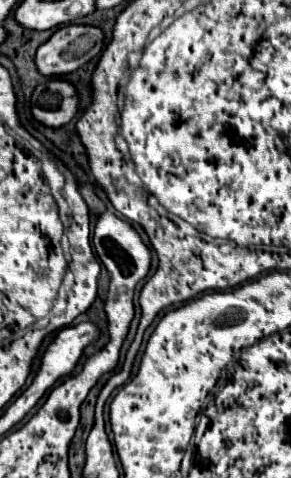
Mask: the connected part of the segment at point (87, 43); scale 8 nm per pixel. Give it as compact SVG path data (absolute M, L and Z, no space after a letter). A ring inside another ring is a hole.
M64 25L36 51L36 69L46 75L66 75L104 49L104 33L90 25Z

